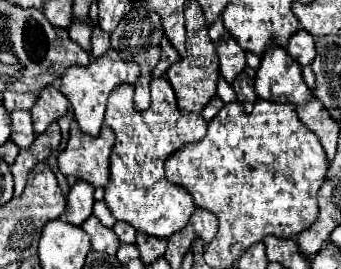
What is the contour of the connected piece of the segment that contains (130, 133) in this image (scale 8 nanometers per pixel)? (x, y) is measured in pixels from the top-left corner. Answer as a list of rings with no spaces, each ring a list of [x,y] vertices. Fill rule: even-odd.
[[[165,77],[151,81],[151,107],[147,111],[135,111],[131,99],[131,87],[119,85],[107,103],[105,123],[115,133],[115,147],[111,151],[111,181],[105,189],[105,205],[117,221],[133,225],[145,235],[169,239],[175,231],[181,231],[195,205],[185,189],[171,185],[165,179],[165,159],[179,151],[187,143],[197,143],[207,133],[207,123],[201,115],[183,115],[177,109],[175,91]]]

